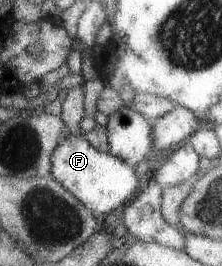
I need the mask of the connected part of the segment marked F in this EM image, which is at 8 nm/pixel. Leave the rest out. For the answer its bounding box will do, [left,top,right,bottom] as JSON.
[51,133,140,217]

